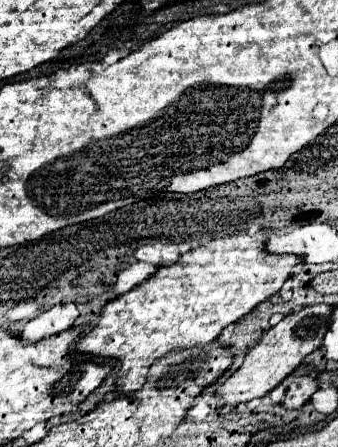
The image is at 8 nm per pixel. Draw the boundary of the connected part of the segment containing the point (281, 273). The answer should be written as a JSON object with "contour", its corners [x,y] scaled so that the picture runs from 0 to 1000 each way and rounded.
{"contour":[[[763,517],[757,526],[728,526],[704,521],[669,535],[633,535],[604,553],[562,557],[556,566],[533,570],[533,579],[497,597],[473,597],[462,615],[432,624],[420,638],[402,647],[355,660],[349,669],[331,669],[314,678],[296,723],[254,745],[225,781],[237,790],[266,790],[266,794],[296,794],[296,799],[337,799],[355,808],[355,830],[343,843],[343,875],[367,884],[391,884],[402,870],[414,870],[432,857],[438,826],[450,812],[491,790],[503,790],[515,776],[580,776],[580,772],[609,772],[633,763],[663,732],[680,723],[716,714],[734,705],[757,682],[775,673],[799,669],[811,655],[828,651],[840,629],[864,615],[870,597],[893,588],[893,575],[876,570],[817,570],[793,566],[787,553],[793,521]]]}

